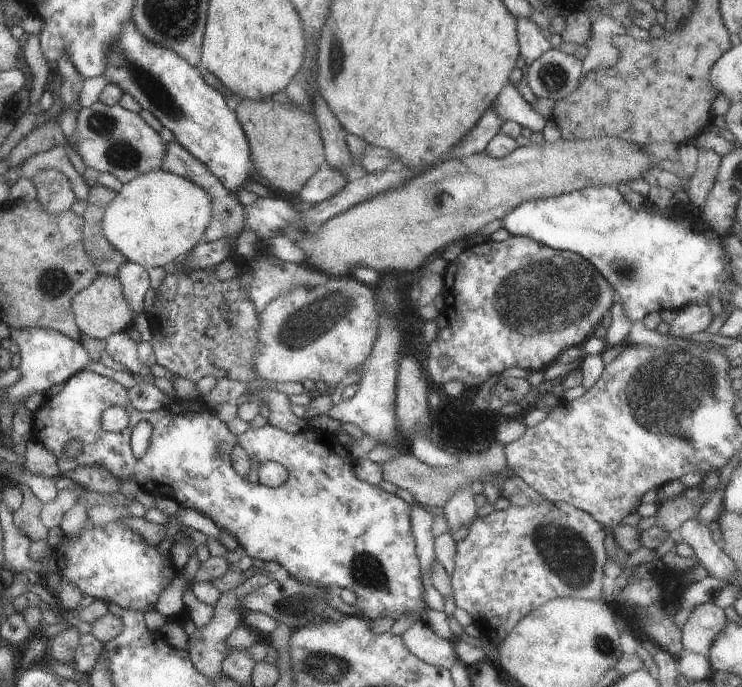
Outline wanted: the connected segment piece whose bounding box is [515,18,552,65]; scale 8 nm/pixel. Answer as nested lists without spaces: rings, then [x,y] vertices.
[[[517,18],[515,20],[518,53],[523,56],[525,64],[528,65],[535,57],[552,47],[531,19]]]

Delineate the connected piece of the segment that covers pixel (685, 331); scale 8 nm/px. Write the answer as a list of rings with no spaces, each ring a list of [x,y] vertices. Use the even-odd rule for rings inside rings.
[[[707,304],[685,305],[676,312],[667,333],[672,337],[687,339],[690,334],[706,330],[713,317]]]

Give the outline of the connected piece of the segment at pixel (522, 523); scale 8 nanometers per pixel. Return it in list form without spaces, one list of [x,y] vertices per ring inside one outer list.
[[[546,502],[538,505],[527,505],[518,507],[509,505],[507,508],[501,510],[494,510],[483,517],[475,516],[475,518],[468,524],[467,534],[465,537],[454,543],[454,567],[450,574],[450,587],[452,598],[457,608],[462,608],[469,614],[471,623],[473,623],[479,630],[483,637],[489,639],[494,645],[498,646],[504,638],[510,633],[510,630],[515,626],[521,617],[531,612],[533,609],[547,603],[548,600],[553,600],[559,597],[571,597],[574,599],[585,599],[597,601],[601,594],[600,582],[604,562],[606,560],[603,549],[603,538],[605,537],[605,528],[599,524],[594,518],[584,510],[575,508],[567,503],[562,502]]]

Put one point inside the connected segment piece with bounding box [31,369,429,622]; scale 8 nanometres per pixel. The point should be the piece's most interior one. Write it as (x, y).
(322, 525)

